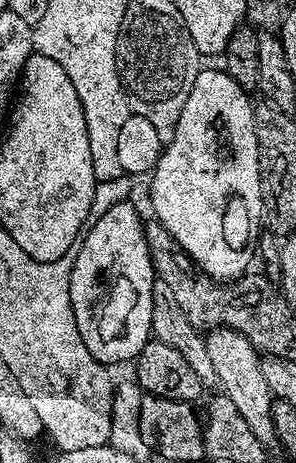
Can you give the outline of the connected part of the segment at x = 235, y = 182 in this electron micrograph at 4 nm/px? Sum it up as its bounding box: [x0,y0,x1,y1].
[150,69,263,281]

